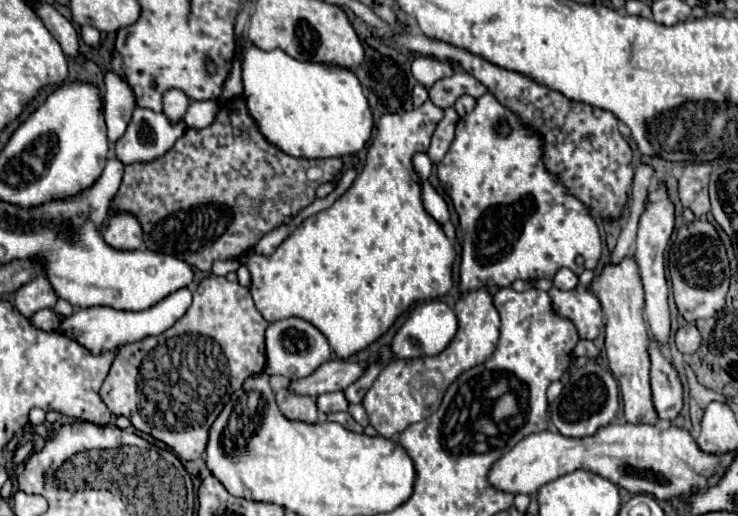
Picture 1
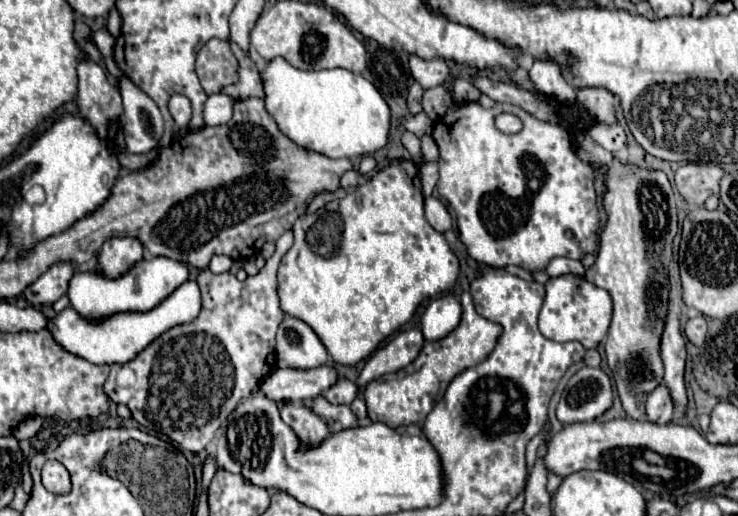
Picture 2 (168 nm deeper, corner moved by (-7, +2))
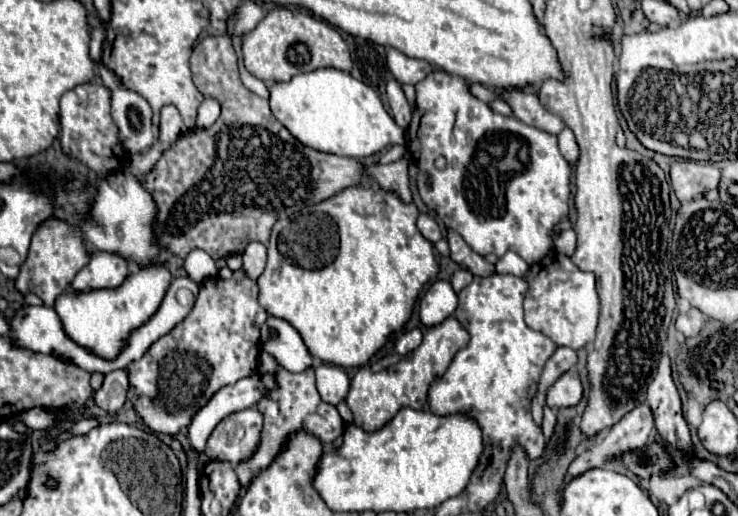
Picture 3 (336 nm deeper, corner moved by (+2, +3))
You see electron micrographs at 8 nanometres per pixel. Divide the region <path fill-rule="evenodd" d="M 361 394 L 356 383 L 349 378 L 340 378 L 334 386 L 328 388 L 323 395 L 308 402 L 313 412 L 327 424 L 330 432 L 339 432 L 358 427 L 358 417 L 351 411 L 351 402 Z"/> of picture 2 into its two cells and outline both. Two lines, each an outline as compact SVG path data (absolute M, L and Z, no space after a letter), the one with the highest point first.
M340 378L334 386L323 392L323 396L333 405L351 405L355 397L361 394L356 383L349 378Z
M319 395L308 402L308 406L322 418L330 432L358 427L358 417L351 411L350 405L333 405L323 395Z

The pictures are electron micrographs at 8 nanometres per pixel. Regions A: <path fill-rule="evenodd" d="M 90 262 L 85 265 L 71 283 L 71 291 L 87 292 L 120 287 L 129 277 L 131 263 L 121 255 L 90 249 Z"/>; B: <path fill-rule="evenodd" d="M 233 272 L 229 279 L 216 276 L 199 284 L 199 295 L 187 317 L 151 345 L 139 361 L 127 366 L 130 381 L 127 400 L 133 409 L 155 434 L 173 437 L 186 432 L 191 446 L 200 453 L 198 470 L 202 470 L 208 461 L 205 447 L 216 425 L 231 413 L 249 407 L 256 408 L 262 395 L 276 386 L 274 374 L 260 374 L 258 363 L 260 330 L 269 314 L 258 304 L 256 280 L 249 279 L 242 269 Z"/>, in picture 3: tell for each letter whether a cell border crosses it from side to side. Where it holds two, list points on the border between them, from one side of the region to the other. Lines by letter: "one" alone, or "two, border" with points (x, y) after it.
A: one
B: two, border (258, 373), (256, 372), (240, 378), (236, 382), (222, 386), (193, 415), (186, 431)

